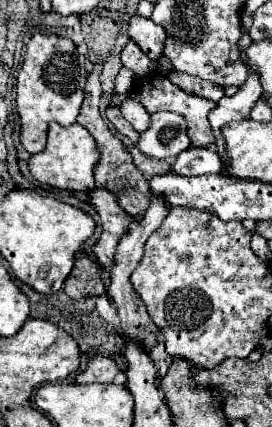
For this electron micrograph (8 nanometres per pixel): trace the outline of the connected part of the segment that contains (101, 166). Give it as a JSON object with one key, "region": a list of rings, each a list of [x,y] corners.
{"region":[[[103,60],[95,62],[95,68],[87,74],[87,88],[85,88],[85,98],[77,116],[77,124],[81,124],[83,128],[87,128],[93,136],[93,140],[97,142],[99,148],[99,164],[95,166],[95,184],[99,188],[105,188],[109,192],[113,192],[117,196],[117,202],[121,204],[121,208],[133,216],[139,218],[143,216],[143,212],[149,208],[149,188],[147,188],[147,178],[135,168],[131,154],[123,148],[123,144],[115,138],[115,134],[107,128],[107,122],[103,122],[101,114],[99,114],[99,98],[101,98],[101,84],[99,84],[99,76],[103,70]]]}

